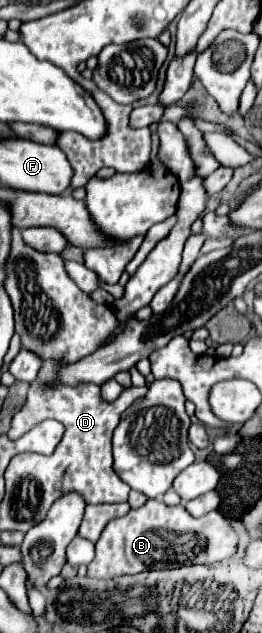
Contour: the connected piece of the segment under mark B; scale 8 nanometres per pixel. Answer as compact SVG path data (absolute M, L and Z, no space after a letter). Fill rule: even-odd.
M147 500L141 508L129 510L123 518L115 518L105 526L99 542L95 544L95 558L87 566L87 576L109 580L183 564L213 564L233 556L235 550L237 534L231 530L229 520L217 510L207 516L193 518L181 504L167 506L161 500Z

